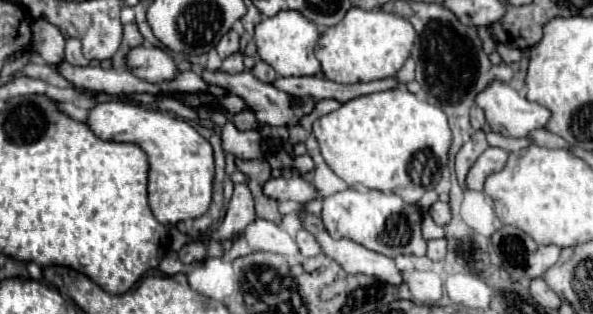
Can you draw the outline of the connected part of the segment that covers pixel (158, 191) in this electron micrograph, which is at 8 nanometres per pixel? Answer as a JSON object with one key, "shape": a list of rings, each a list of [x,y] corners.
{"shape":[[[109,100],[91,108],[87,126],[101,140],[133,142],[143,148],[149,158],[149,206],[161,224],[173,226],[169,222],[193,220],[207,212],[211,204],[213,148],[187,120],[161,110]]]}

